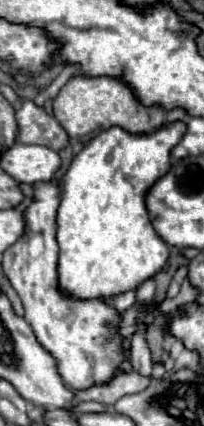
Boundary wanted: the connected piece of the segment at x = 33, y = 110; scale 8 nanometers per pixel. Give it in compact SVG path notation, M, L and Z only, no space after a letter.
M22 98L22 106L16 110L16 124L16 140L22 144L40 144L56 152L68 144L68 134L58 124L58 120L28 98Z

